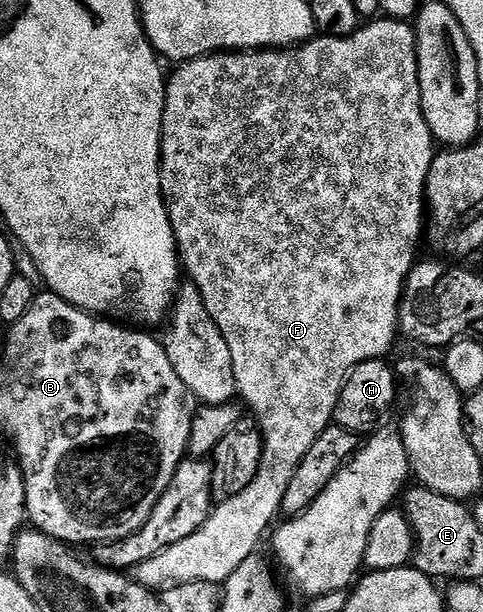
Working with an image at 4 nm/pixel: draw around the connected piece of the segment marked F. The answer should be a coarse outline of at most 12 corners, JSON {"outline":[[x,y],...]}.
{"outline":[[377,17],[168,76],[161,195],[265,452],[221,585],[388,356],[435,140]]}

